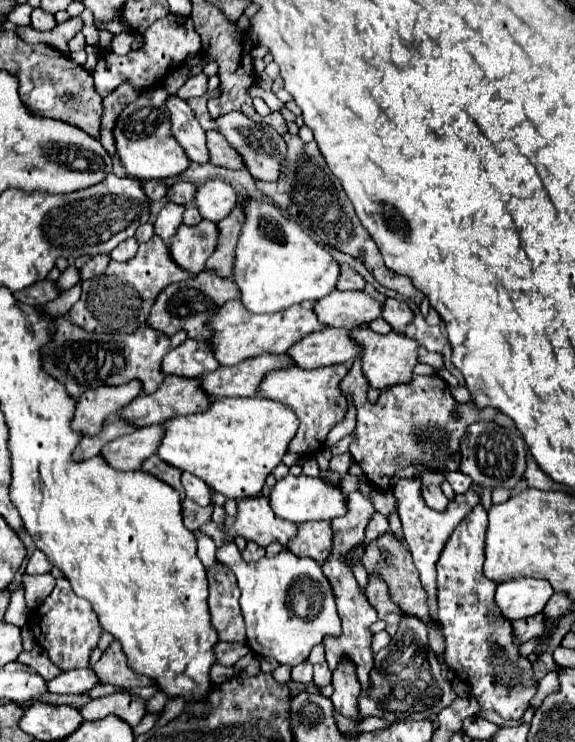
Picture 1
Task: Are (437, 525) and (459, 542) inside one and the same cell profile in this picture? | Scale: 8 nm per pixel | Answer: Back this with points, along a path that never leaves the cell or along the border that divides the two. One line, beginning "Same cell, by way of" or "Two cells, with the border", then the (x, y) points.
Two cells, with the border (438, 561), (446, 541), (450, 538), (451, 532), (454, 532), (456, 525), (469, 515)

